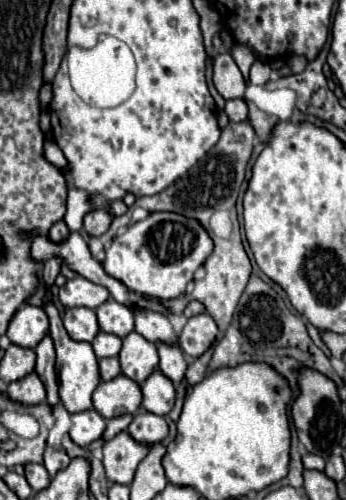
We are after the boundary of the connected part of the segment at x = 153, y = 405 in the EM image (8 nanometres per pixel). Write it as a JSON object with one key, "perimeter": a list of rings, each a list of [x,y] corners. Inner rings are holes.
{"perimeter":[[[156,370],[144,384],[142,384],[142,406],[158,416],[166,416],[174,406],[174,384]]]}

